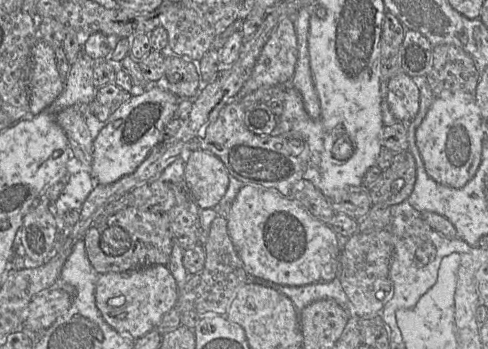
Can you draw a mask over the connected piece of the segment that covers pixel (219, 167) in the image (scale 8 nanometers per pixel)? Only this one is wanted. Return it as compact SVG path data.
M188 147L184 182L200 209L214 208L225 196L230 175L214 154Z

